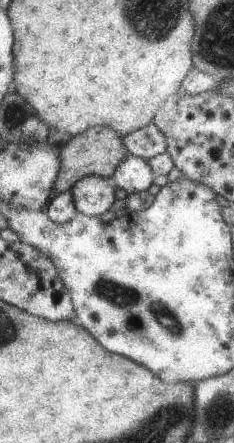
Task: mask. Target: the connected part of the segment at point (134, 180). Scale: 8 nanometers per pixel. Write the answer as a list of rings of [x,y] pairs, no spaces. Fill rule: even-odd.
[[[131,154],[123,160],[123,164],[116,170],[113,178],[115,186],[125,190],[129,196],[149,190],[155,182],[150,162]]]

